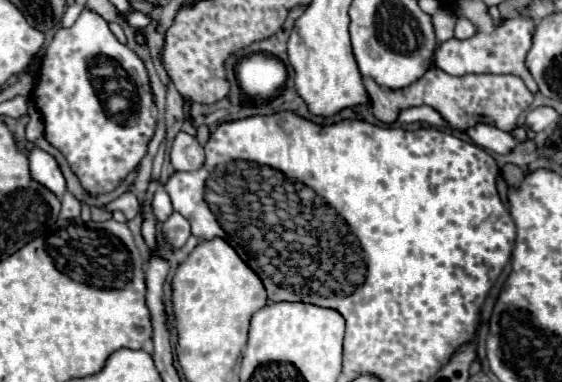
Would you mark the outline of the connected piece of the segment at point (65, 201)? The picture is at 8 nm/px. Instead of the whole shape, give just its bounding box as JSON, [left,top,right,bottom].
[61,192,81,220]

